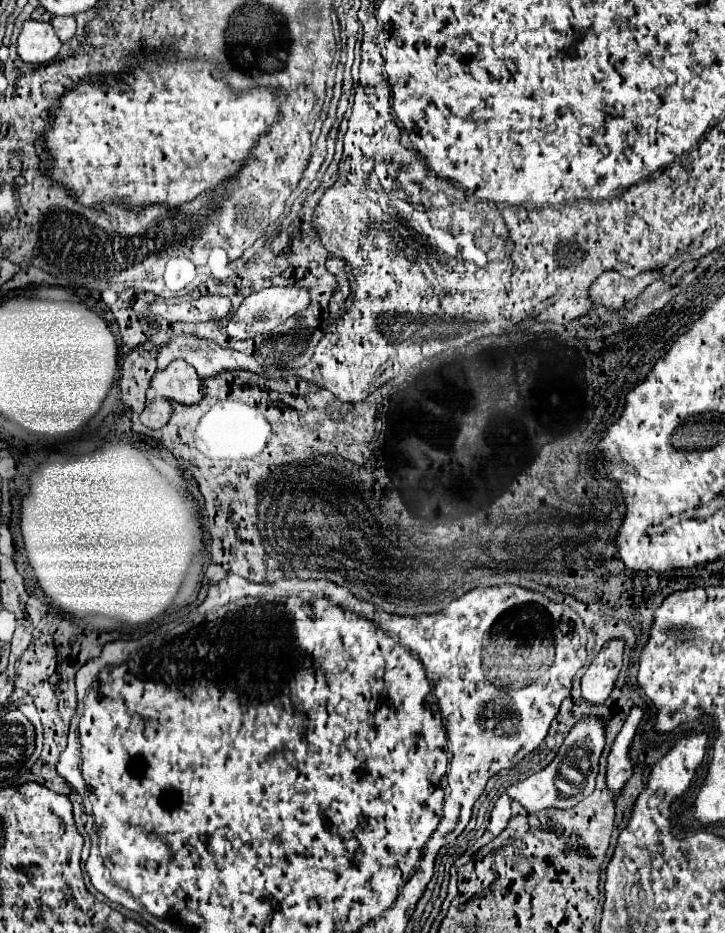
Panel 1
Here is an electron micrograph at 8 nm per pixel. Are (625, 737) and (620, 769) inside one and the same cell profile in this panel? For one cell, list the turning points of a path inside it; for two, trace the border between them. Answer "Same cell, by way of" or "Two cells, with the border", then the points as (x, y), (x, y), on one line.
Same cell, by way of (620, 753)

